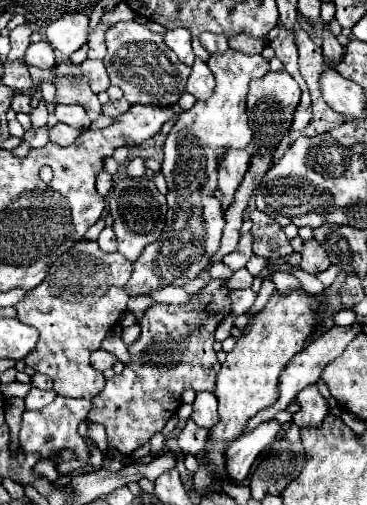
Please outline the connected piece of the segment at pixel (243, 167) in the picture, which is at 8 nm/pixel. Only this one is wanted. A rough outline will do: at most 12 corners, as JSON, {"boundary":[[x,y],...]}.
{"boundary":[[228,148],[220,160],[218,188],[222,210],[232,204],[248,172],[250,154]]}

